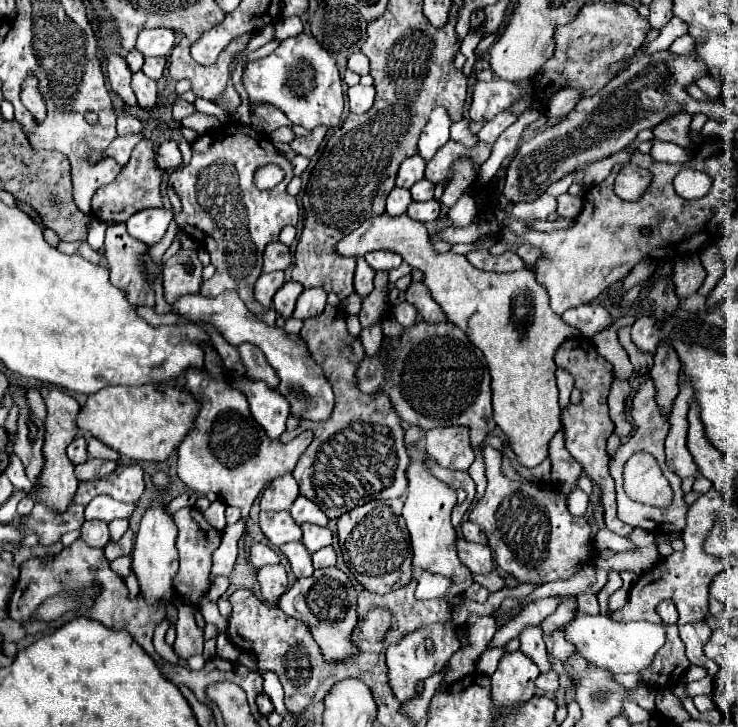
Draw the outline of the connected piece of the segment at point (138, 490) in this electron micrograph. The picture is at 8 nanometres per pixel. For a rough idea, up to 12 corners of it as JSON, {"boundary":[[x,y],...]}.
{"boundary":[[119,466],[107,478],[79,482],[73,503],[105,494],[135,504],[143,468]]}

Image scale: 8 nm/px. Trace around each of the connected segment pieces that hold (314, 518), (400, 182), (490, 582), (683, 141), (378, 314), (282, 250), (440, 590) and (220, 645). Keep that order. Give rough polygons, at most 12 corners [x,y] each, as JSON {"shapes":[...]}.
{"shapes":[[[305,496],[289,512],[297,524],[329,524],[329,518]],[[415,154],[401,164],[395,184],[411,188],[423,180],[425,160]],[[497,570],[473,576],[489,592],[501,590],[503,578]],[[687,112],[669,116],[657,124],[659,140],[675,142],[693,150],[689,140],[691,116]],[[377,272],[375,290],[363,300],[359,320],[371,326],[389,310],[387,272]],[[273,242],[263,252],[263,272],[291,264],[289,246]],[[415,572],[417,600],[445,598],[449,580]],[[219,634],[217,656],[235,662],[239,650],[229,644],[227,634]]]}

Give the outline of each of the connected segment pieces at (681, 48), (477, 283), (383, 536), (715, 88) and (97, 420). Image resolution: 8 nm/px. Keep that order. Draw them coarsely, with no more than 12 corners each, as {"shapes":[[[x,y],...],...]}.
{"shapes":[[[689,34],[675,40],[669,50],[675,54],[691,54],[695,40]],[[407,214],[341,256],[391,250],[483,350],[493,420],[535,468],[561,430],[555,350],[581,336],[529,268],[439,254]],[[403,500],[337,520],[343,558],[365,590],[411,582]],[[711,76],[697,80],[709,98],[719,98],[721,82]],[[169,384],[109,386],[79,430],[127,458],[163,462],[199,406]]]}

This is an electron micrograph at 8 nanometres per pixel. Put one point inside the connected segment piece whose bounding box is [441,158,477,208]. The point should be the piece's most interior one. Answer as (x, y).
(464, 173)

